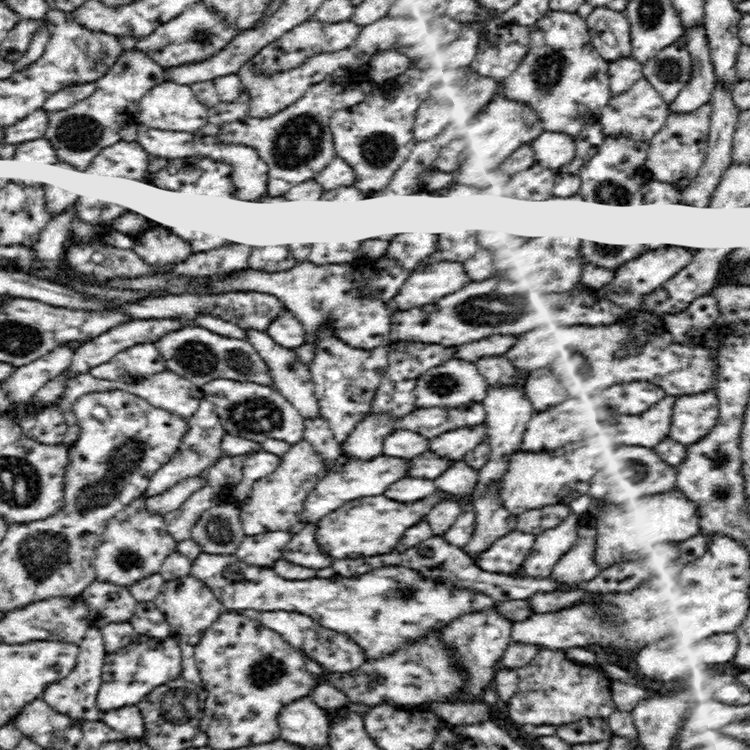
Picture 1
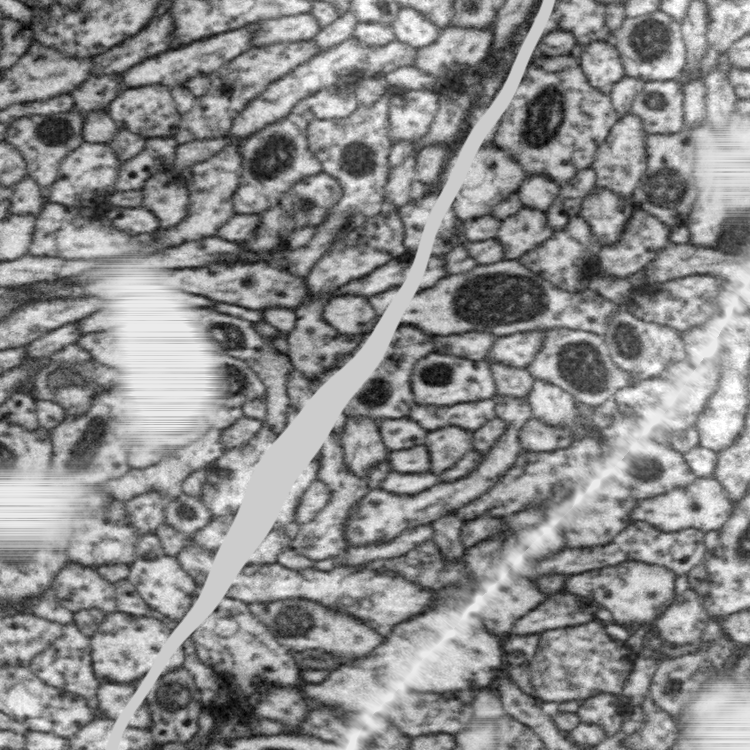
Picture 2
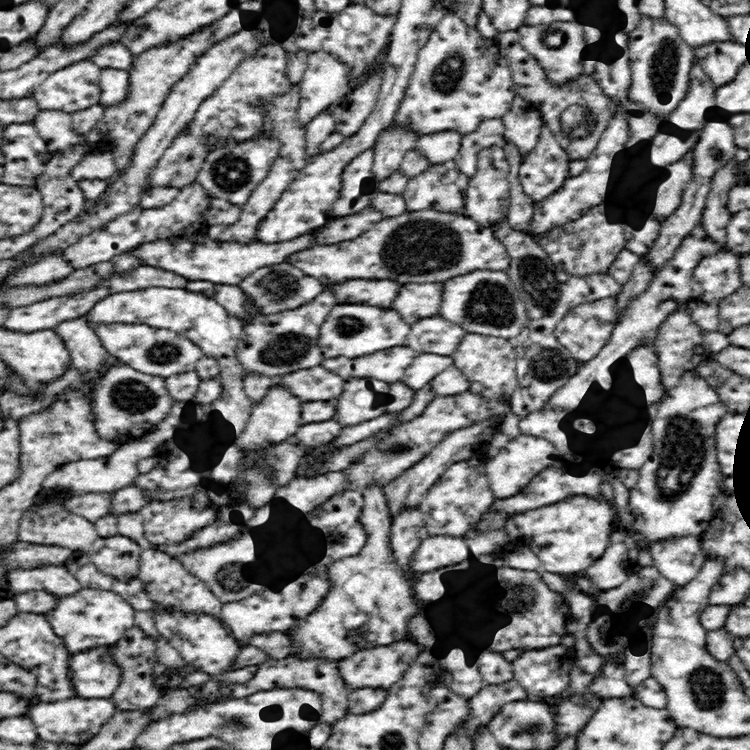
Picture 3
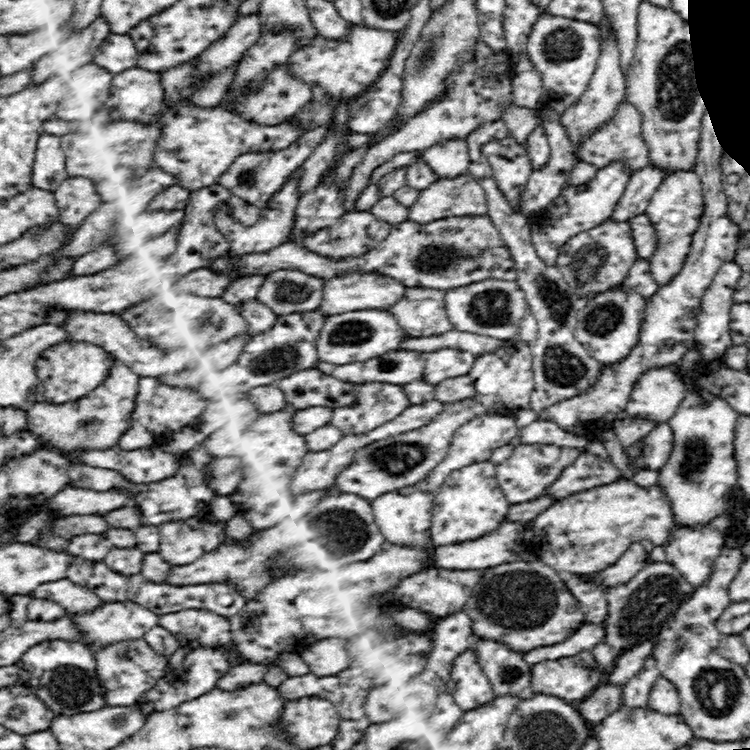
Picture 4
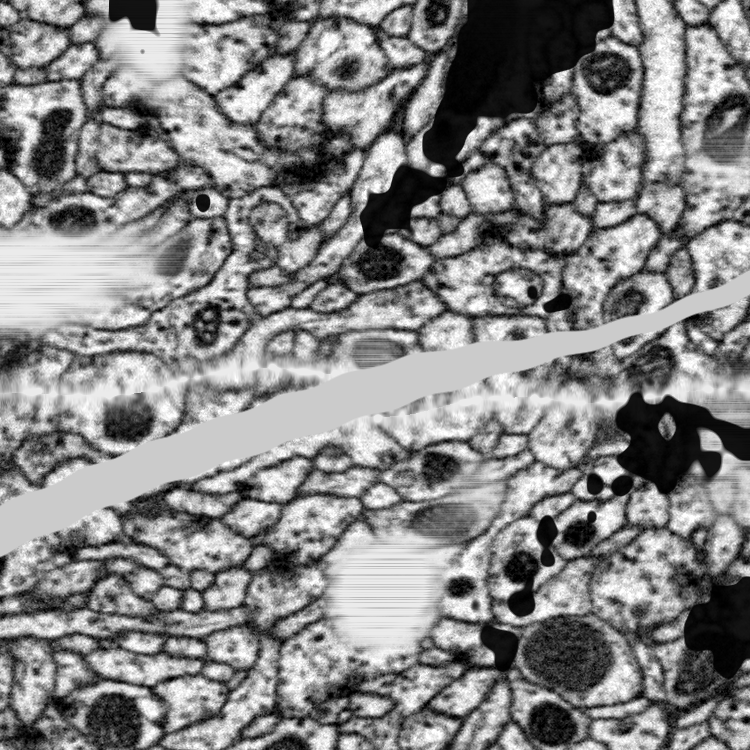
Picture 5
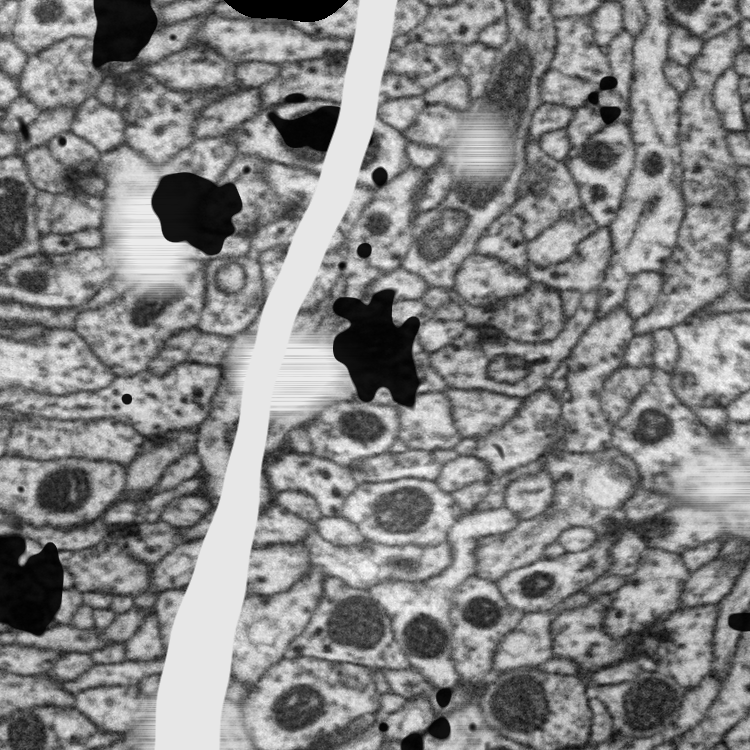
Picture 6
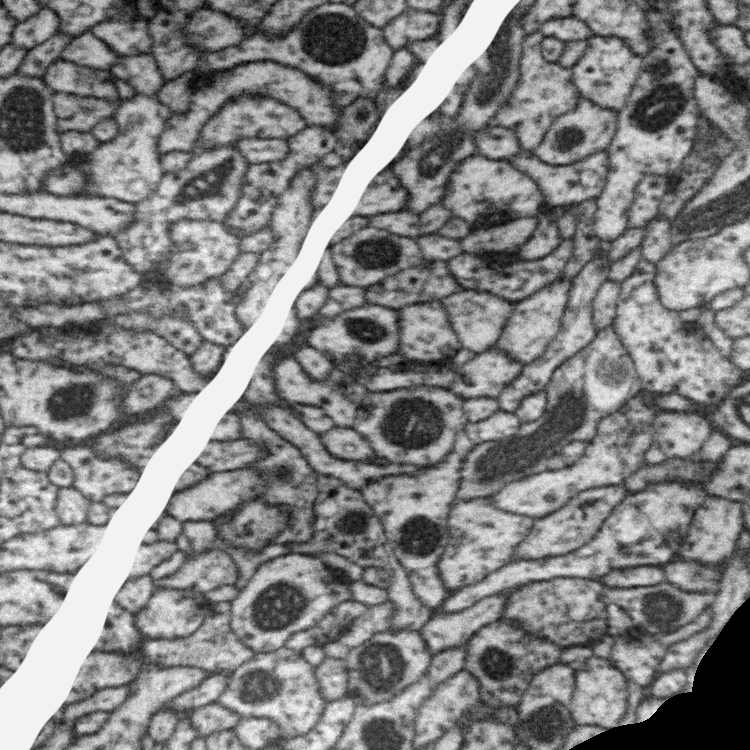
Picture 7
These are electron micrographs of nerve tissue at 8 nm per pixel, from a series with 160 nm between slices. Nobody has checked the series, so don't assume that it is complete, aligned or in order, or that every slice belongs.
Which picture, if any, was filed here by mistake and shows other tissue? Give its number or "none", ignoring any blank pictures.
none

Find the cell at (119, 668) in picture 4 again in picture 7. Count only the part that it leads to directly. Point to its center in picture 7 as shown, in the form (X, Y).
(170, 614)

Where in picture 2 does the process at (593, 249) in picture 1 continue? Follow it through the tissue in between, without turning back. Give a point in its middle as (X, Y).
(607, 213)

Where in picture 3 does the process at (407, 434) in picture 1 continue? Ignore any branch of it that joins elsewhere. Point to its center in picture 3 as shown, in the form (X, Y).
(313, 384)

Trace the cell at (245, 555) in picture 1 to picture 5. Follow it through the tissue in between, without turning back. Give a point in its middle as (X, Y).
(228, 593)

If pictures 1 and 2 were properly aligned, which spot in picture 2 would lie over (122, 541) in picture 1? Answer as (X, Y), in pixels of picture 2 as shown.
(99, 517)

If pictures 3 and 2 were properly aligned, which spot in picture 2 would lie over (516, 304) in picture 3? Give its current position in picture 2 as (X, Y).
(595, 368)

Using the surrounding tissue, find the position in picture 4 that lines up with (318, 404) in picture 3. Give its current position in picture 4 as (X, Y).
(333, 405)

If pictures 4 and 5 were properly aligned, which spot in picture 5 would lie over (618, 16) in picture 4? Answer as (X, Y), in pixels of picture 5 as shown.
(676, 52)

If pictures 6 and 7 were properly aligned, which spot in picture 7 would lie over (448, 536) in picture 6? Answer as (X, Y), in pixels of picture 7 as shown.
(460, 446)

